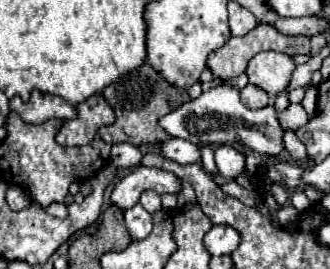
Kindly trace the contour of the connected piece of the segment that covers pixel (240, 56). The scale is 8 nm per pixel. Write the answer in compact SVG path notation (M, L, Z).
M261 23L249 31L247 35L243 37L231 37L221 49L213 51L207 59L207 67L211 69L211 73L223 81L231 81L235 77L239 77L241 73L245 73L247 69L247 63L253 55L261 53L261 51L281 51L281 53L287 53L287 55L297 55L297 53L303 53L303 55L309 55L309 37L289 37L289 35L281 35L277 33L273 27L263 27Z

